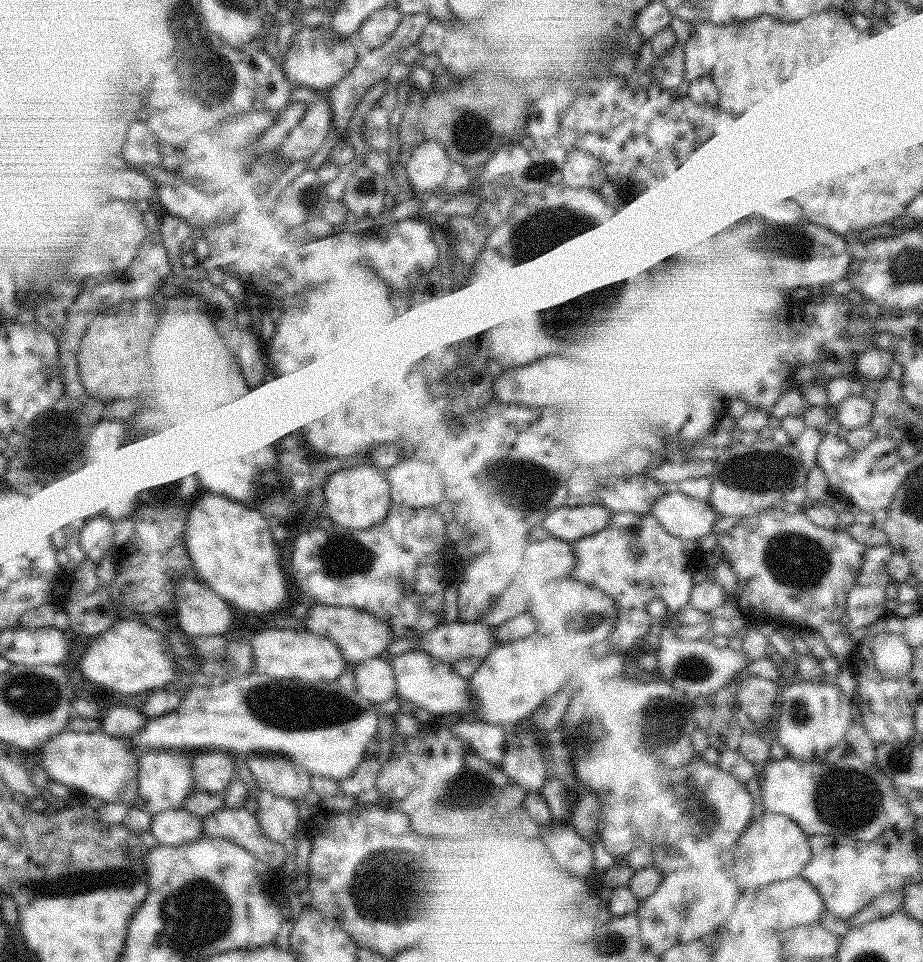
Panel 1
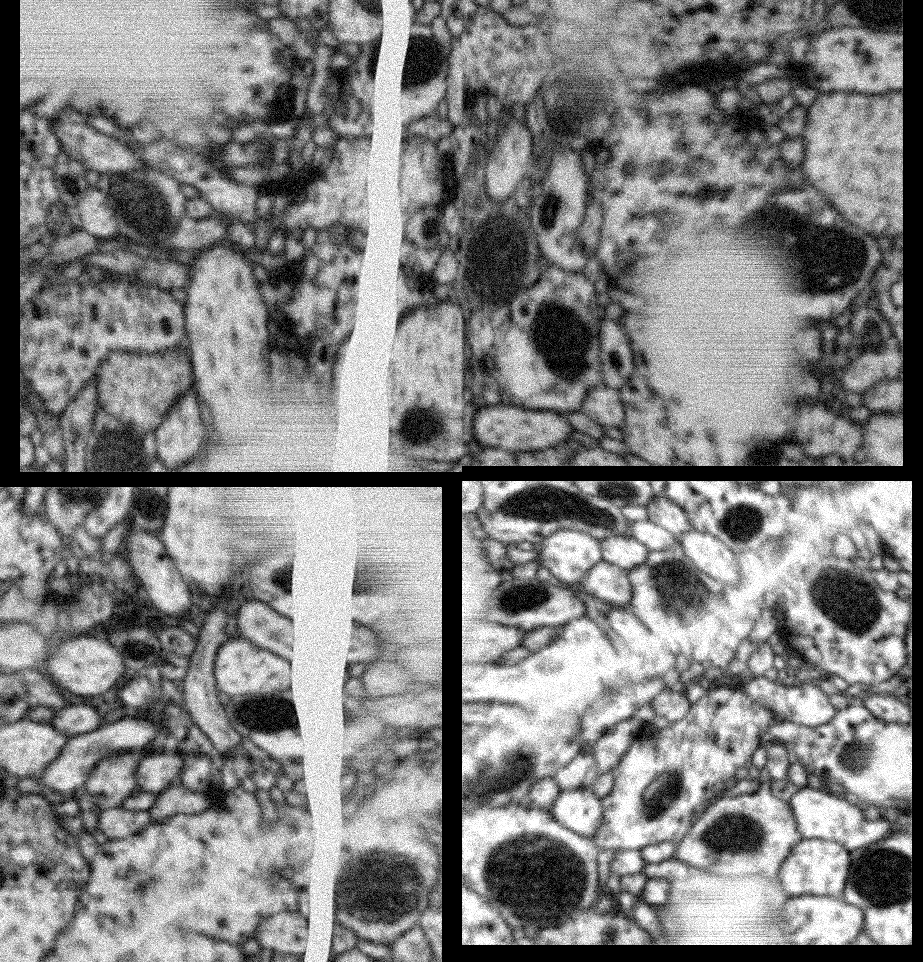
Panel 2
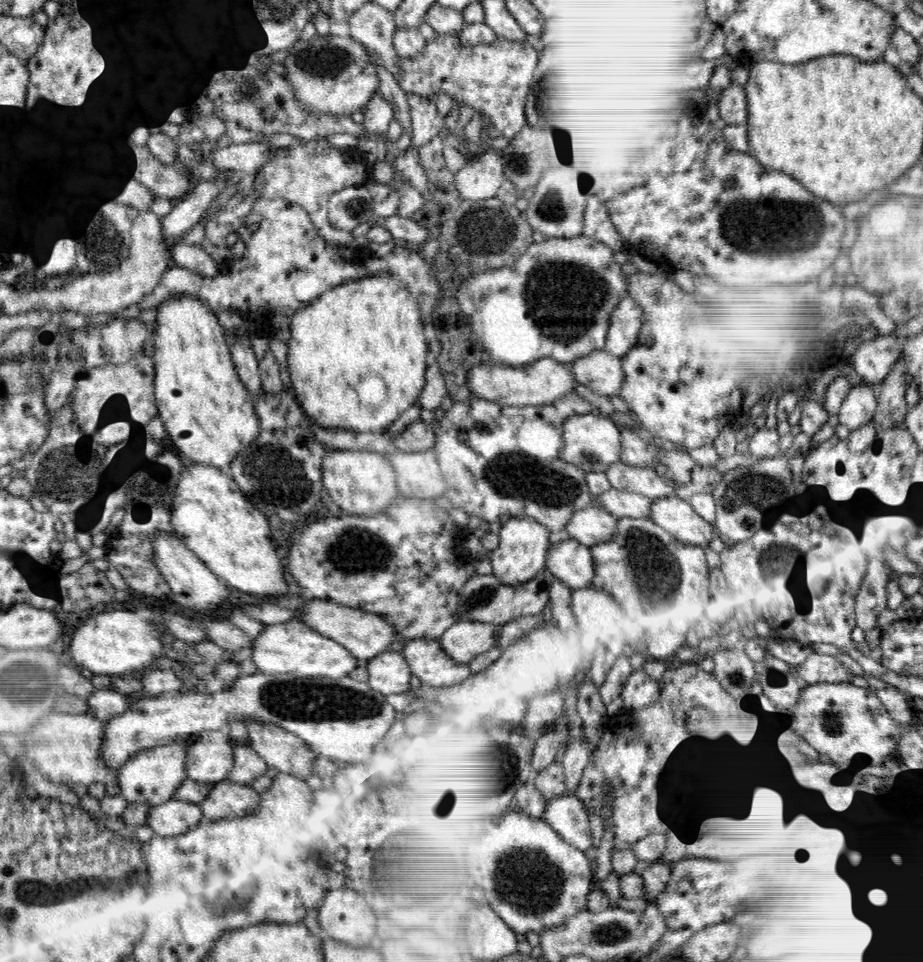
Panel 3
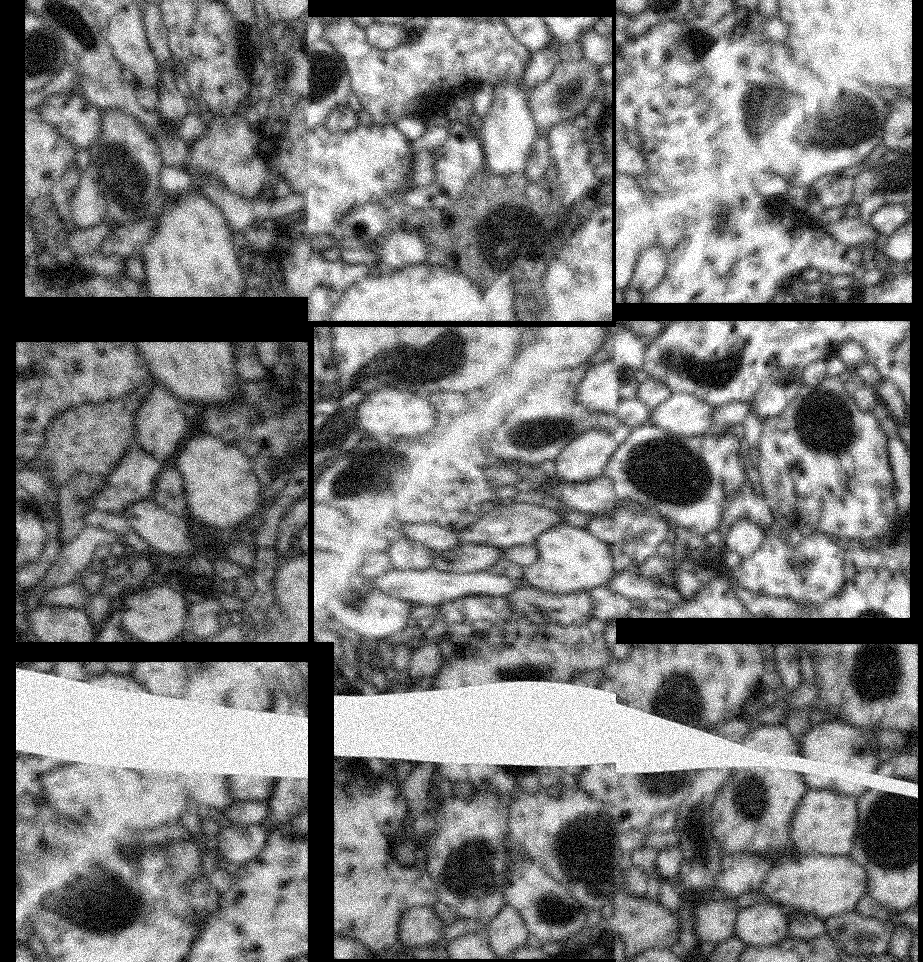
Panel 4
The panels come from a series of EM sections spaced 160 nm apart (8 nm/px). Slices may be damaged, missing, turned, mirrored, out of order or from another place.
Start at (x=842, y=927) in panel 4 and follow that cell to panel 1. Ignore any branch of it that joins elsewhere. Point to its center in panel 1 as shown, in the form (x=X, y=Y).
(x=813, y=941)

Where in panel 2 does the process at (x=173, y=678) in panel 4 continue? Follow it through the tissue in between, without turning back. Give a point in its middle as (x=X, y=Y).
(x=75, y=720)

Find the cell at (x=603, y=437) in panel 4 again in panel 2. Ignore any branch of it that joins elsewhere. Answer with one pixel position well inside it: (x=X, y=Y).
(x=569, y=553)

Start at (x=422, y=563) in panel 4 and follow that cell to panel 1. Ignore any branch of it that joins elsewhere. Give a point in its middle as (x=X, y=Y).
(x=373, y=679)

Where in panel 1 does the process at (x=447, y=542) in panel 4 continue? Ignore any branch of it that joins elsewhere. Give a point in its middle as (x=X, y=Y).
(x=430, y=684)

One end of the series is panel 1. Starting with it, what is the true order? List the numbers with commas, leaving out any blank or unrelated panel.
1, 3, 2, 4

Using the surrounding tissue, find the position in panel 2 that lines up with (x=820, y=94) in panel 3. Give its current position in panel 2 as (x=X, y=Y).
(x=889, y=139)

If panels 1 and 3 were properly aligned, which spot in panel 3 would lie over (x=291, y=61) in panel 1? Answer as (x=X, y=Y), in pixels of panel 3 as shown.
(x=337, y=81)

